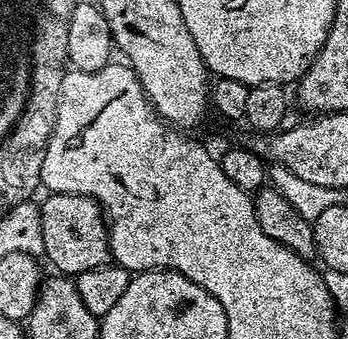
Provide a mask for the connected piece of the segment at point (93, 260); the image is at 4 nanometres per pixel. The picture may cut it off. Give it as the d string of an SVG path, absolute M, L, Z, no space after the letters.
M49 193L44 196L45 200L40 200L39 206L41 208L41 225L43 229L43 255L44 258L49 258L54 263L56 270L66 277L76 277L79 273L87 273L87 269L99 269L104 263L110 262L111 256L109 254L109 228L107 226L107 216L101 210L101 206L92 199L89 195L58 195L56 193Z

